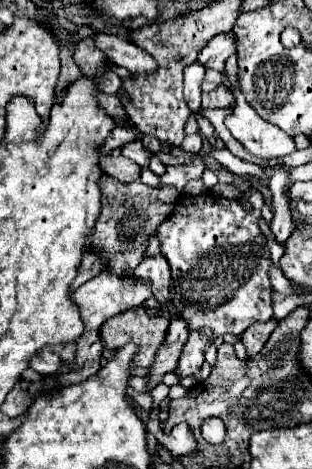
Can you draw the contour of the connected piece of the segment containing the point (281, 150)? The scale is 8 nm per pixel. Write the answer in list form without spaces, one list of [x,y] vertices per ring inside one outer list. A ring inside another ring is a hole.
[[[237,55],[231,56],[226,61],[225,71],[228,76],[228,79],[233,87],[233,93],[236,97],[236,108],[234,108],[234,112],[232,114],[228,114],[226,118],[224,118],[224,124],[226,124],[226,128],[232,132],[232,136],[254,156],[254,158],[258,158],[262,164],[260,164],[260,168],[262,168],[262,172],[264,172],[264,176],[260,178],[260,182],[262,182],[262,186],[268,186],[270,184],[270,170],[272,170],[272,166],[268,164],[270,160],[278,160],[278,158],[284,158],[284,156],[288,156],[288,154],[292,154],[292,152],[296,152],[296,144],[294,144],[294,140],[286,134],[286,132],[282,132],[278,126],[274,126],[274,124],[270,124],[270,122],[266,122],[264,118],[260,118],[258,114],[256,114],[256,110],[246,102],[246,98],[242,96],[242,92],[240,90],[238,84],[238,60]]]

